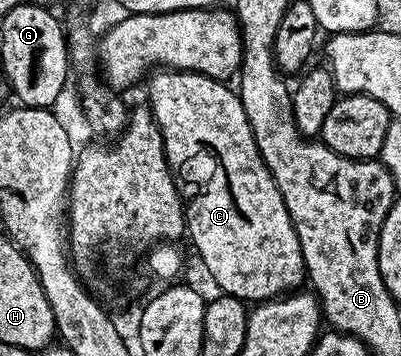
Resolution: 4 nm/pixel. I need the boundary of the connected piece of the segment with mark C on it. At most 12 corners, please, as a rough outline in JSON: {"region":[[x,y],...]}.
{"region":[[224,80],[147,105],[224,296],[300,290],[299,235]]}

